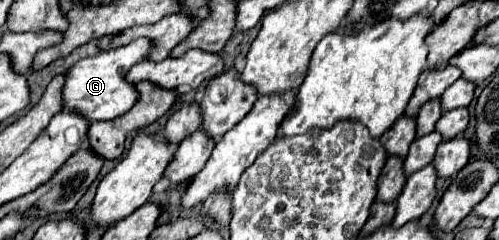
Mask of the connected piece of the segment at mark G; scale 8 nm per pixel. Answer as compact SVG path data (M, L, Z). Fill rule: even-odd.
M136 39L128 45L108 49L94 57L86 57L86 59L80 59L78 63L74 63L66 71L66 79L64 79L64 87L62 87L64 107L72 113L86 117L88 121L112 121L114 117L120 117L122 113L126 113L130 109L130 105L136 103L138 91L124 77L134 63L144 61L148 57L150 49L152 49L152 43L148 39Z

